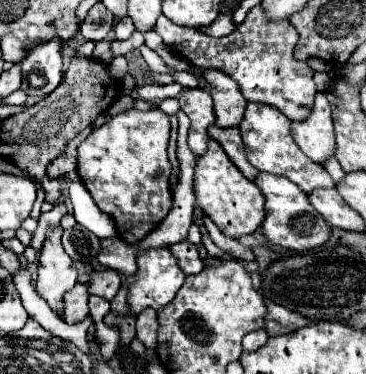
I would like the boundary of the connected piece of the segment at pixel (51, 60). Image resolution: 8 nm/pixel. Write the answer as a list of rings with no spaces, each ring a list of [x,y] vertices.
[[[59,38],[35,46],[25,62],[21,62],[23,68],[23,86],[21,90],[27,96],[41,96],[45,98],[49,92],[53,92],[61,84],[61,46],[63,42]]]

